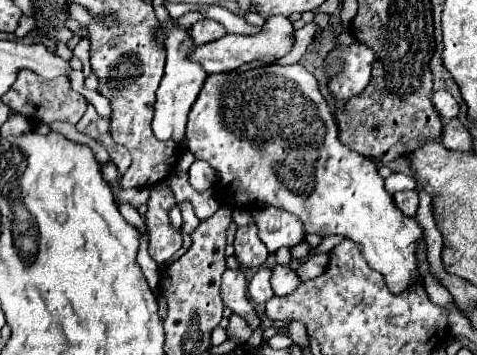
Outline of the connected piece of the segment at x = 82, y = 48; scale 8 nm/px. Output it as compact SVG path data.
M81 38L81 42L73 48L73 54L83 62L83 76L87 78L91 74L91 66L89 66L89 40L87 38Z

